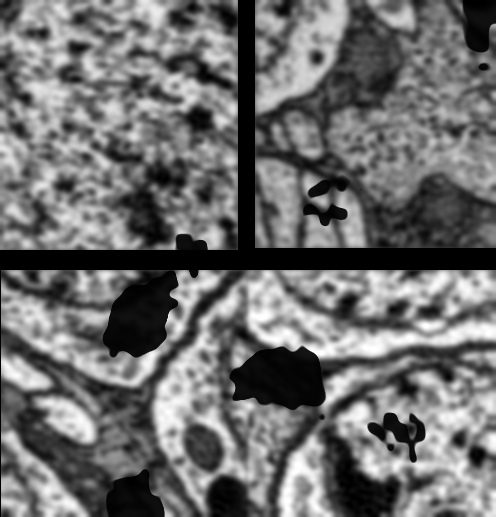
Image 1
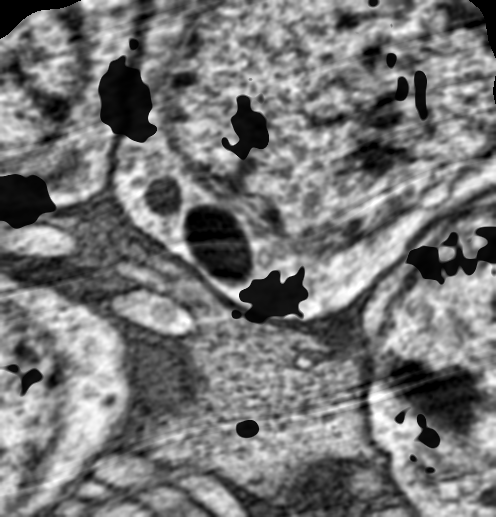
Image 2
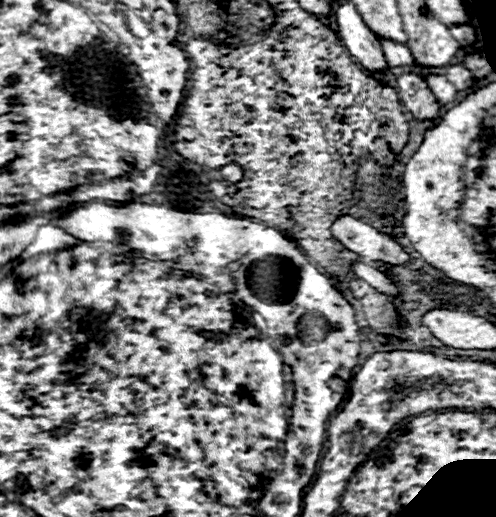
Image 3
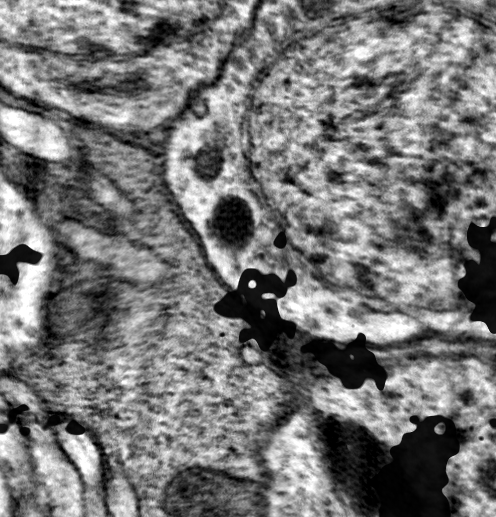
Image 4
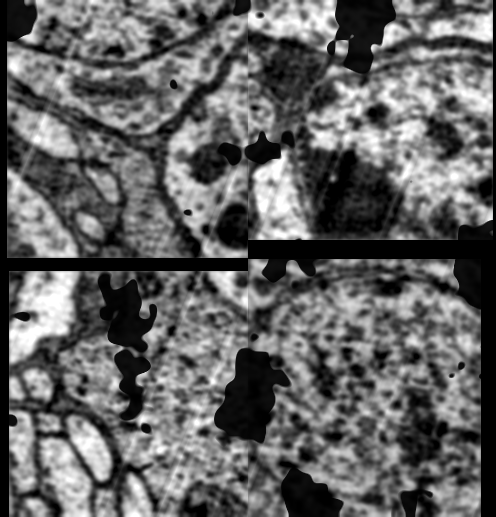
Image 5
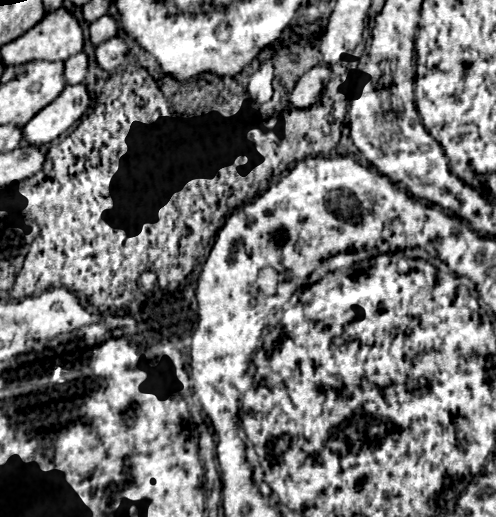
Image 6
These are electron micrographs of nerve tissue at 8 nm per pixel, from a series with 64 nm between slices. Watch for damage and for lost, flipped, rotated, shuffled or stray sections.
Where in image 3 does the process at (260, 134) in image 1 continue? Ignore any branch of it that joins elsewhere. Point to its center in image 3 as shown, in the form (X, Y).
(460, 77)

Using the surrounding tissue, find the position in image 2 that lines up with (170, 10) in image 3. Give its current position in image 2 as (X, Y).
(399, 485)

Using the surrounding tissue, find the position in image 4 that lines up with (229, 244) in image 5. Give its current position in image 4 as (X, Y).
(227, 237)

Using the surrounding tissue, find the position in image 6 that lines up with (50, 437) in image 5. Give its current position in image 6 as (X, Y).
(54, 78)

